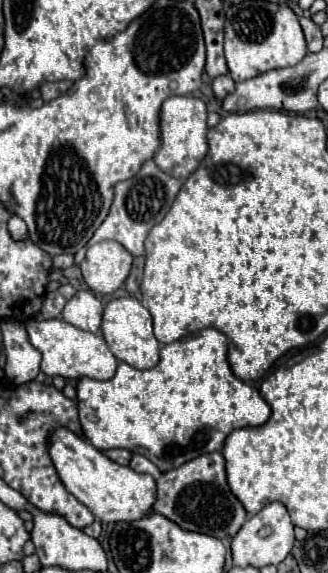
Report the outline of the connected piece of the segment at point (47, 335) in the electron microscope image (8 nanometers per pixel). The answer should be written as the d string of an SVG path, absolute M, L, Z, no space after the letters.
M51 318L51 320L41 320L41 322L29 320L25 326L27 326L31 344L43 354L41 370L47 376L63 376L63 378L71 378L71 380L79 380L83 376L87 376L87 378L95 378L95 380L109 380L115 374L117 358L109 350L103 336L79 330L61 318Z

